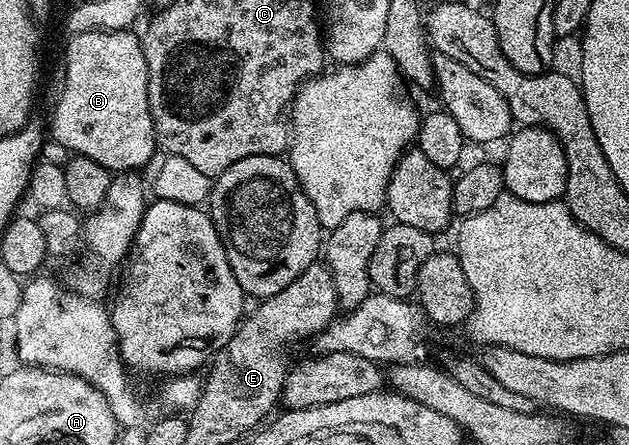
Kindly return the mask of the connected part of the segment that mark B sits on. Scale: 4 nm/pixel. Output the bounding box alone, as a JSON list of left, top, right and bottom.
[50,29,158,172]

